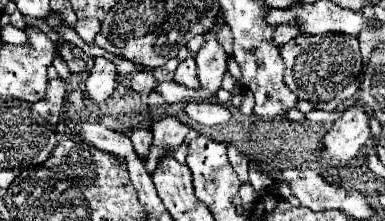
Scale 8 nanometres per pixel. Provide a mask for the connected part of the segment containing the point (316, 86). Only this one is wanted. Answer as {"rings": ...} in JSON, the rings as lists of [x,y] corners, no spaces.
{"rings":[[[300,34],[298,38],[280,46],[280,56],[286,64],[284,82],[292,92],[298,94],[300,100],[310,100],[310,102],[332,100],[342,88],[346,88],[356,80],[362,68],[358,40],[354,36],[342,36],[342,34],[322,34],[322,36]]]}

